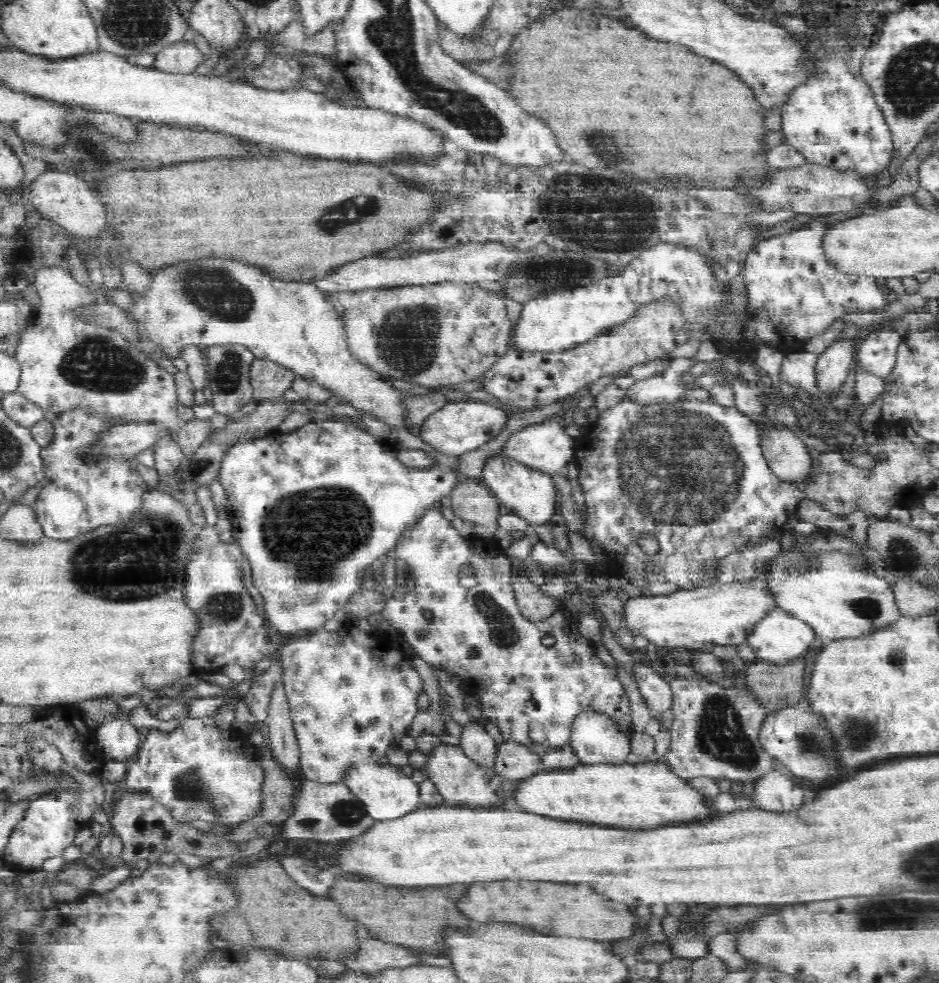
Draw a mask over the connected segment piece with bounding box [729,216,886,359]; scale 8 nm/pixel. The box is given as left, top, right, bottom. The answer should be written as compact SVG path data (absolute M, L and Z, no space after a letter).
M815 218L815 220L811 221L808 224L803 225L799 229L790 231L784 234L778 234L776 236L772 236L772 238L768 238L768 240L762 240L759 244L753 248L753 250L747 255L747 258L744 262L743 272L745 274L744 278L746 280L746 310L738 316L740 319L740 338L736 340L733 345L730 344L729 352L733 352L733 354L740 353L739 356L742 359L743 355L746 354L756 354L760 347L774 347L776 351L781 352L784 356L788 353L792 353L798 350L805 350L804 346L808 344L809 340L812 340L816 334L823 334L825 330L835 321L837 318L843 317L845 314L852 314L852 312L860 312L860 311L880 311L885 307L885 289L879 285L879 279L873 276L866 276L864 274L856 274L843 272L843 269L839 267L838 264L835 263L834 260L831 260L821 249L821 243L826 234L824 234L824 226L822 226L822 221L820 218Z

